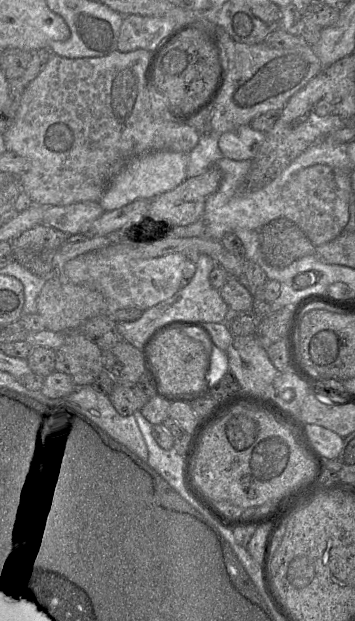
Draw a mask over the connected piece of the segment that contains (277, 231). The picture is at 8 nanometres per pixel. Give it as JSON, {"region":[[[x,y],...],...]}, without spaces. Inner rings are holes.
{"region":[[[281,217],[259,231],[260,246],[268,263],[287,267],[296,260],[316,255],[316,247],[292,221]]]}

